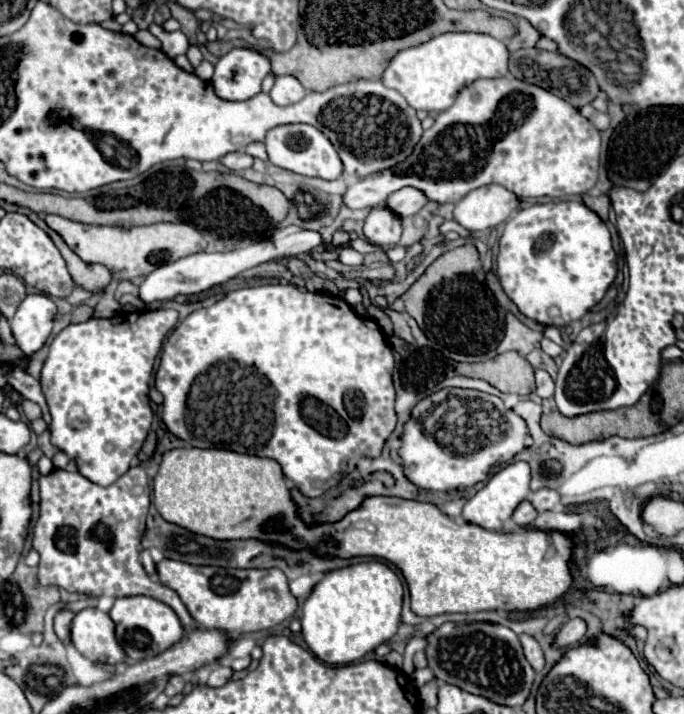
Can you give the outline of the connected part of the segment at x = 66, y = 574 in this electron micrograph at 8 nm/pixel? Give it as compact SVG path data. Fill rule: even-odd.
M130 467L116 483L102 487L78 471L54 469L40 477L40 517L34 525L32 547L40 553L38 581L88 597L148 595L174 609L188 629L194 619L178 593L150 577L138 555L150 507L148 475L142 467Z

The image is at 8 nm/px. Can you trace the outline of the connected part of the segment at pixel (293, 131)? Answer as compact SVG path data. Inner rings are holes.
M296 123L296 125L280 125L270 129L266 135L266 149L268 149L270 163L304 177L320 177L332 181L344 173L342 161L336 149L332 147L332 143L312 125Z

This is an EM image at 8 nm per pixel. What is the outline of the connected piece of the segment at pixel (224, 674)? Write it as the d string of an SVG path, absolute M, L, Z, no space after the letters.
M214 667L212 671L210 671L210 675L208 675L208 685L210 687L222 687L222 685L226 685L228 681L230 681L230 677L232 677L232 667Z

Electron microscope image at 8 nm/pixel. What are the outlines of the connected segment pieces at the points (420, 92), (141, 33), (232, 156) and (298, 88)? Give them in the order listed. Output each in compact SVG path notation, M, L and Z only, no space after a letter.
M444 33L438 37L432 37L430 41L416 45L416 47L408 47L398 51L392 61L388 63L386 71L382 73L380 81L390 87L396 89L410 107L414 109L426 109L428 113L440 113L446 111L452 103L454 97L458 95L458 91L466 85L470 85L474 79L482 79L482 77L504 77L508 73L508 49L502 41L490 37L490 35L482 35L482 33Z
M138 29L136 39L138 39L142 45L152 47L152 49L160 49L160 47L162 47L162 45L160 45L160 41L158 41L158 39L148 31L148 29Z
M234 151L234 153L228 153L228 155L224 155L222 159L220 159L220 163L226 167L226 169L230 169L230 171L244 171L244 169L248 169L250 165L252 165L252 157L250 155L246 155L246 153L242 153L242 151Z
M290 75L276 77L276 83L270 91L270 97L276 105L292 105L300 101L304 95L306 95L306 89L298 83L296 77L290 77Z

